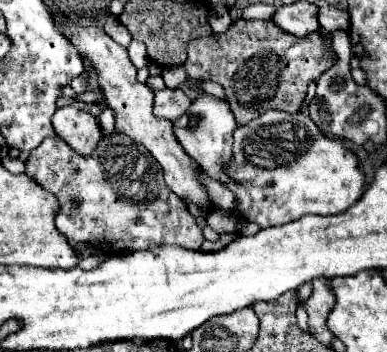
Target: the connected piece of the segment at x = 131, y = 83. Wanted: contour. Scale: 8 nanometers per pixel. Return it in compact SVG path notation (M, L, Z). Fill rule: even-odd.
M64 16L64 24L62 26L56 24L56 26L62 34L66 34L72 40L78 52L90 58L92 66L98 70L98 82L100 82L100 88L104 90L104 100L116 114L116 130L130 136L134 142L142 144L158 160L158 164L164 170L164 180L174 194L178 194L180 198L188 198L192 204L200 208L210 208L206 190L196 180L196 172L194 172L196 162L182 150L180 142L176 140L172 132L172 122L166 122L154 116L152 112L154 92L146 84L136 80L136 68L130 62L126 48L116 44L102 28L82 28L70 22L66 16Z

